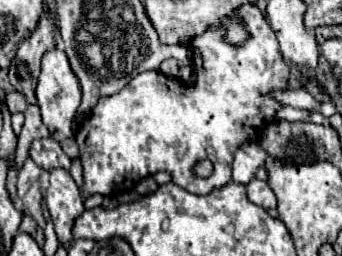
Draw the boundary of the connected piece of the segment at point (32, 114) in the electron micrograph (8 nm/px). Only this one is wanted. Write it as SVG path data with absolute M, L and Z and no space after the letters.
M28 105L28 109L24 111L24 117L26 117L26 121L24 121L22 133L18 135L18 147L16 147L16 169L18 171L24 165L24 161L28 159L28 151L30 151L32 141L50 135L46 125L40 119L38 105Z

